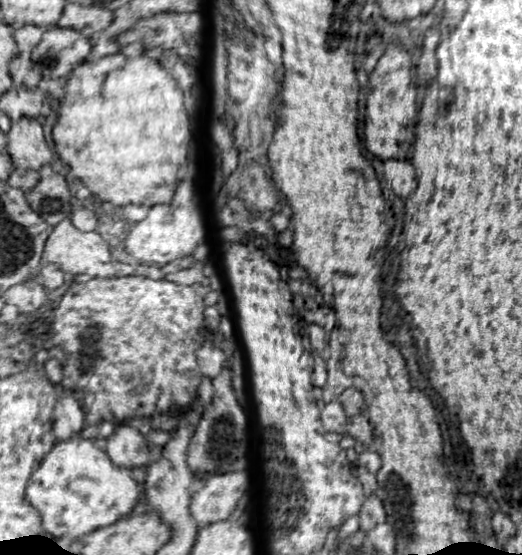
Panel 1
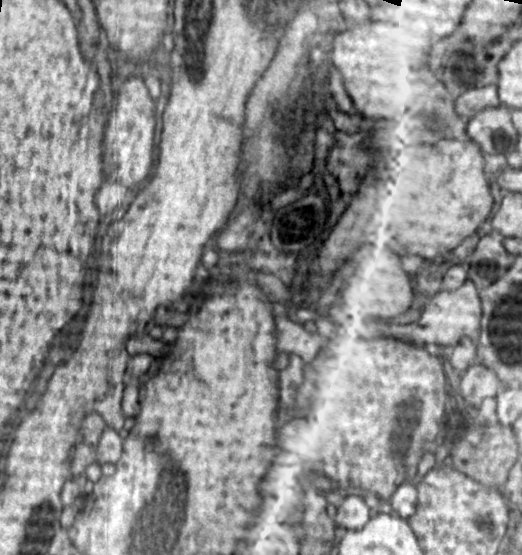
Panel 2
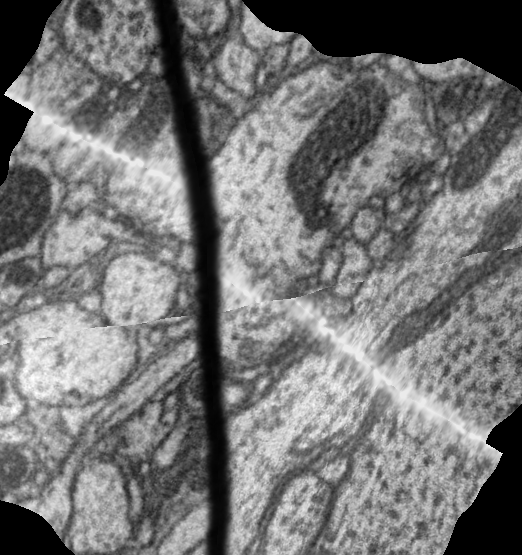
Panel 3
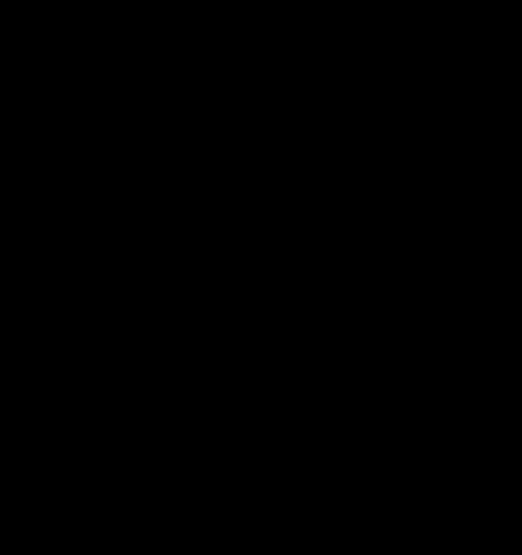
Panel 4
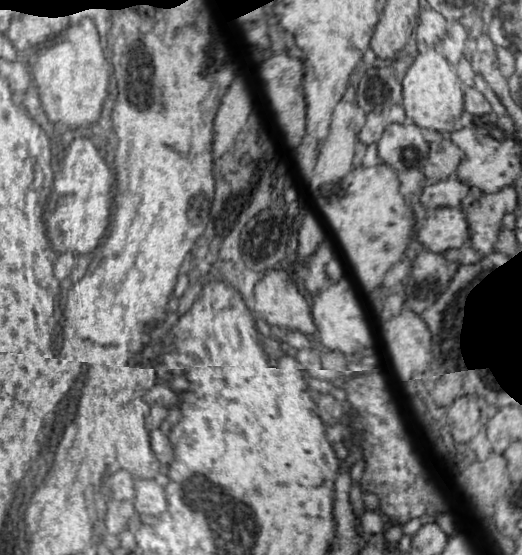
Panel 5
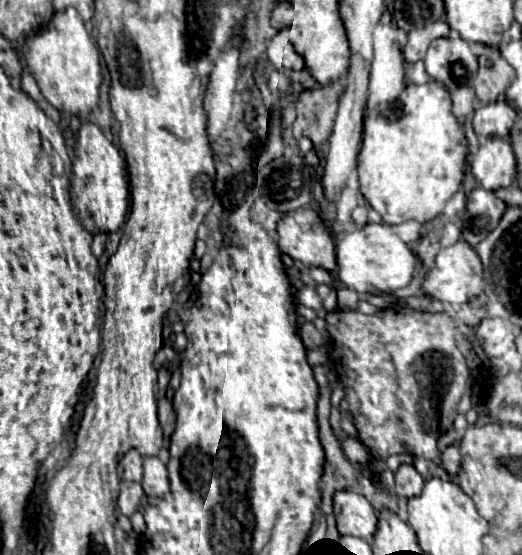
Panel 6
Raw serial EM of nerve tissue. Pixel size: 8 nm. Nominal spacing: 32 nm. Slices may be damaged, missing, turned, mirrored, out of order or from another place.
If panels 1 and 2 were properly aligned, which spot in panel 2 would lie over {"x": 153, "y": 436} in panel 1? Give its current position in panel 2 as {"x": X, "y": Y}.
{"x": 335, "y": 496}

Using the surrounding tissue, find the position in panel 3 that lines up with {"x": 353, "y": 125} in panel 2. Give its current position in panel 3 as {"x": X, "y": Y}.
{"x": 131, "y": 463}

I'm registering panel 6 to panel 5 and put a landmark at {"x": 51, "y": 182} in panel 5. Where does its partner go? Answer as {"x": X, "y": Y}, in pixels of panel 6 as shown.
{"x": 70, "y": 166}

